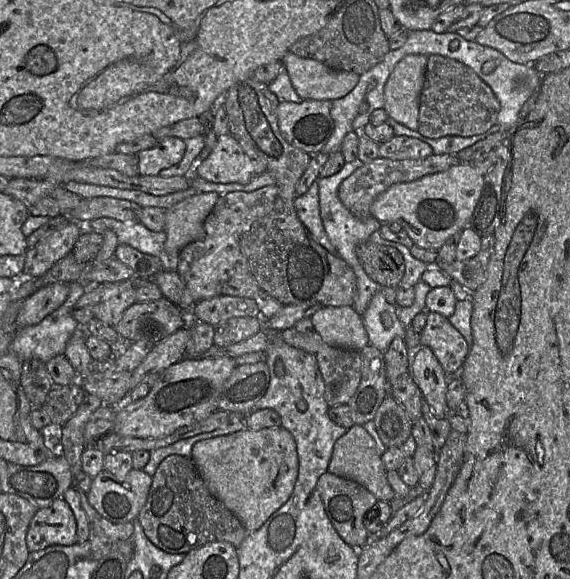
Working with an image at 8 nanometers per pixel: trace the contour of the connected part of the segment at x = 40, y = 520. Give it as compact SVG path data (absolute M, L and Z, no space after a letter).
M58 498L50 506L37 510L26 534L29 552L39 551L52 545L71 546L76 543L76 519L63 498Z

